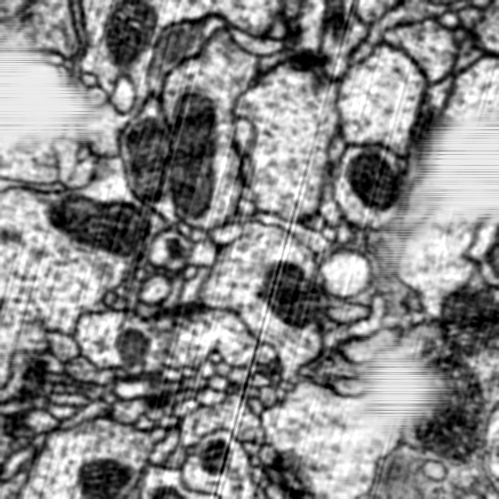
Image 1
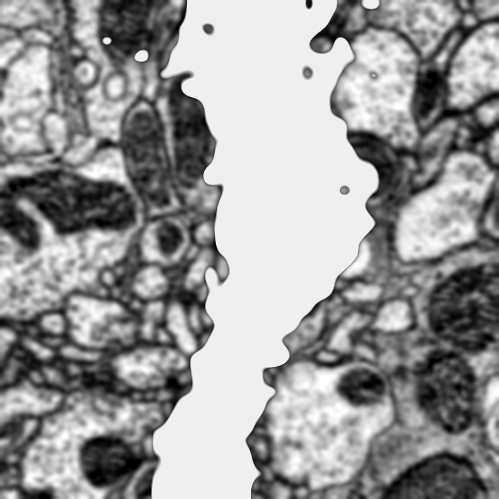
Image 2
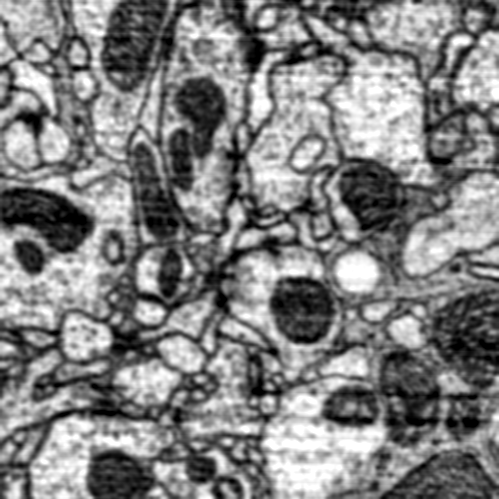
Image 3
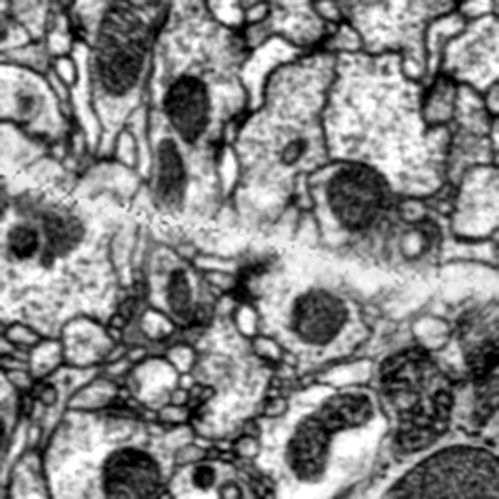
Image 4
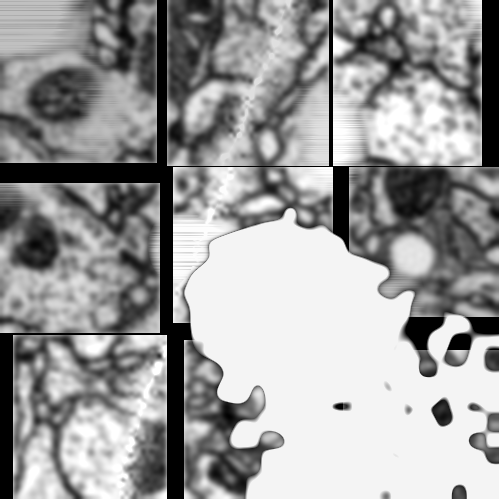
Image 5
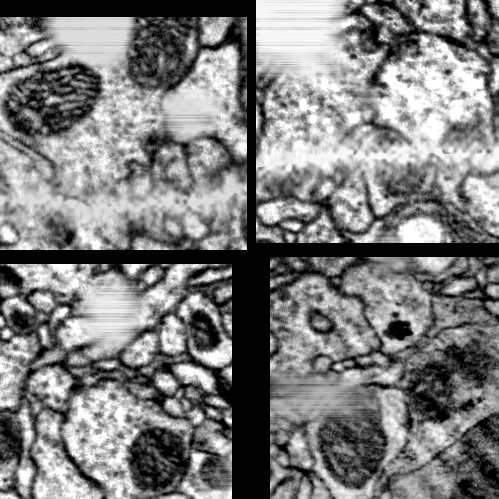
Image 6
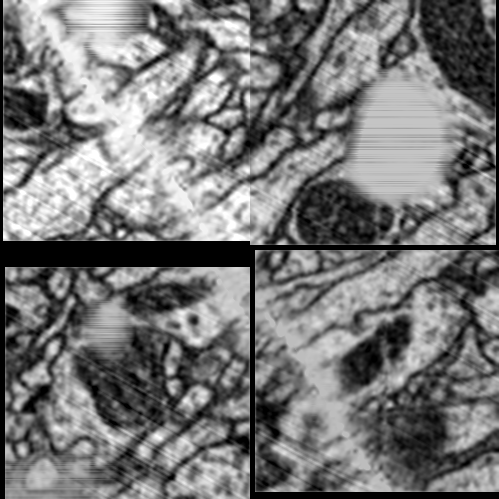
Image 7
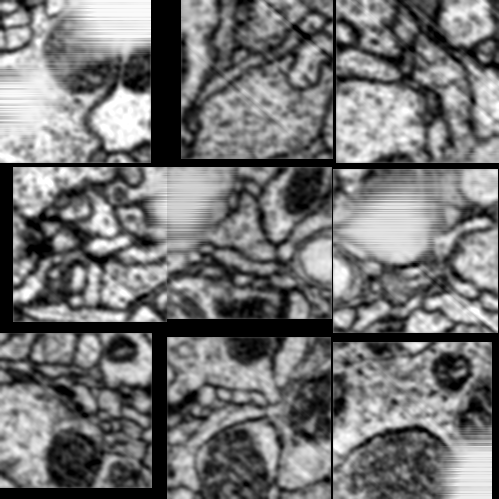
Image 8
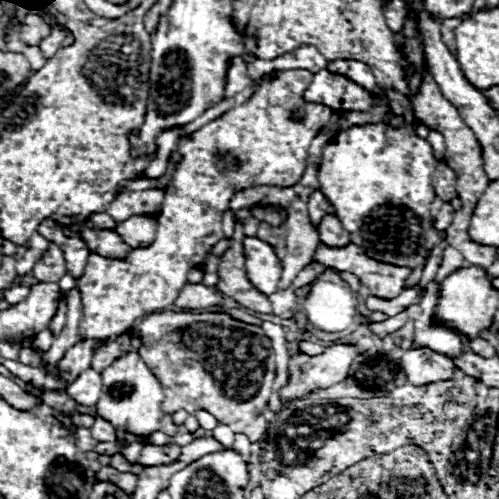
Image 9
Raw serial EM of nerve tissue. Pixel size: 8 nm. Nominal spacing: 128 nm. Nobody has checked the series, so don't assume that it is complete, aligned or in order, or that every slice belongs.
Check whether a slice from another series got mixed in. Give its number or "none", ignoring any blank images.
7

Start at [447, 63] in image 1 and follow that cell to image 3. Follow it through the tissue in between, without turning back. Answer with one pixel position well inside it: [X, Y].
[418, 24]

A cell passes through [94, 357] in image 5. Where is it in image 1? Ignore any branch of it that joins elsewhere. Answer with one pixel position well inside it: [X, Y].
[118, 339]

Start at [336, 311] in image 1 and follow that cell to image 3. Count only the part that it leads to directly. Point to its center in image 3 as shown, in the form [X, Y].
[374, 312]

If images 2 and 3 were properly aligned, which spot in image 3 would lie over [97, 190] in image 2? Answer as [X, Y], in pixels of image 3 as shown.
[101, 210]

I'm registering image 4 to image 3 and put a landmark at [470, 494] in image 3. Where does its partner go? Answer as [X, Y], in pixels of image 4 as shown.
[480, 496]

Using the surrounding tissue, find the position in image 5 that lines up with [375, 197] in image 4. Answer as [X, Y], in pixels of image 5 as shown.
[438, 185]

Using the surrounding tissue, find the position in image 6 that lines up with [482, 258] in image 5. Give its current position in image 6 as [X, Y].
[487, 234]

